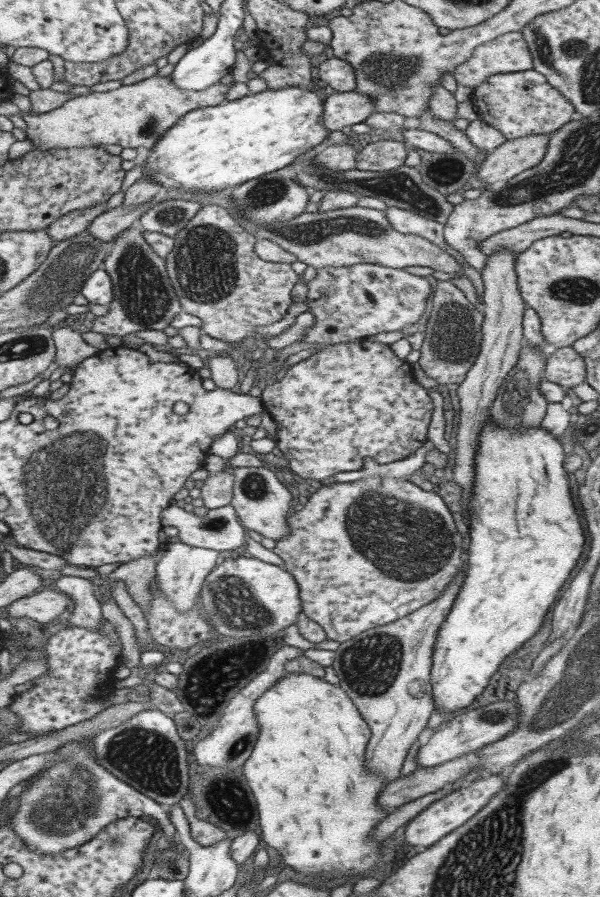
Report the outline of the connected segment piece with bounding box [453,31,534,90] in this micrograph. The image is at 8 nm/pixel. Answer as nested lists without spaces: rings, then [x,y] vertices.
[[[521,31],[508,32],[474,49],[470,60],[453,72],[458,86],[476,90],[492,74],[522,72],[534,68],[533,58]]]

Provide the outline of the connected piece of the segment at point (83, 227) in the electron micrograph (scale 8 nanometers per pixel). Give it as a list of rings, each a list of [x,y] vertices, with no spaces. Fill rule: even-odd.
[[[102,202],[88,208],[82,208],[82,210],[76,210],[58,218],[47,227],[48,235],[57,242],[86,232],[92,224],[92,220],[106,212],[106,203]]]

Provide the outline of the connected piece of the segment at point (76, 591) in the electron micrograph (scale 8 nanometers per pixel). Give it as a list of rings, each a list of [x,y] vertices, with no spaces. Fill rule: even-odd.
[[[62,576],[54,582],[56,590],[67,593],[74,598],[74,610],[70,614],[68,626],[82,627],[86,630],[102,630],[102,602],[99,596],[101,588],[98,581],[78,578],[78,576]]]

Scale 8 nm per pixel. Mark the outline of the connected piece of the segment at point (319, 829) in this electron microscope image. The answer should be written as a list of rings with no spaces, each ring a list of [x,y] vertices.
[[[288,673],[280,680],[277,680],[277,683],[278,684],[274,684],[270,690],[266,690],[266,694],[262,694],[254,703],[253,711],[256,720],[258,720],[258,726],[260,726],[260,734],[258,734],[256,746],[254,746],[250,756],[243,764],[243,774],[257,802],[259,828],[262,835],[261,839],[264,840],[268,846],[276,848],[286,866],[295,868],[300,874],[306,874],[306,876],[318,874],[318,876],[324,876],[326,880],[332,880],[332,878],[347,878],[347,880],[350,880],[350,878],[346,876],[364,874],[366,870],[370,870],[372,866],[375,866],[378,856],[380,856],[380,844],[368,842],[366,838],[368,838],[370,830],[391,812],[390,809],[374,806],[374,802],[376,802],[377,796],[386,786],[386,782],[383,780],[383,777],[367,776],[368,765],[366,765],[365,762],[365,750],[367,742],[371,737],[370,727],[361,717],[360,711],[352,702],[352,699],[350,699],[339,686],[334,686],[334,684],[330,684],[330,682],[325,681],[323,678],[318,678],[311,674]]]

